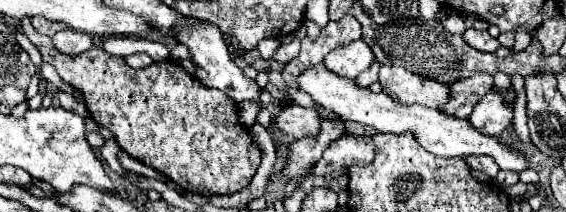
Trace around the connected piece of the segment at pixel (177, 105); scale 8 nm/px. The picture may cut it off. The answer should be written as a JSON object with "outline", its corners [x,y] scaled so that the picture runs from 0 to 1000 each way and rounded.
{"outline":[[[49,75],[35,94],[35,123],[71,236],[74,283],[88,292],[113,387],[148,443],[163,557],[191,604],[233,745],[276,792],[322,896],[357,925],[417,915],[442,877],[459,783],[459,708],[438,604],[424,585],[417,491],[403,453],[364,415],[307,283],[237,330],[219,274],[194,264],[173,217],[148,255],[120,264],[95,226],[88,170],[67,160]]]}

